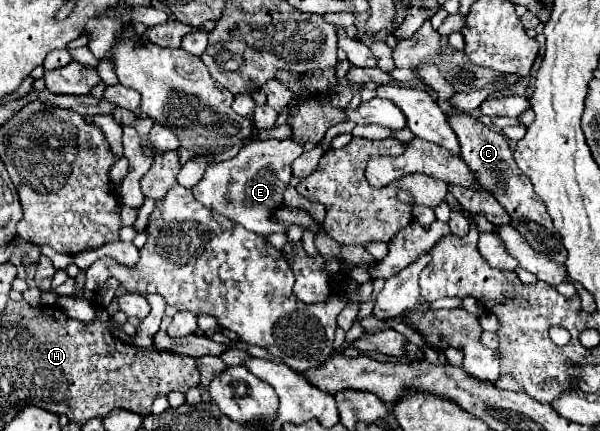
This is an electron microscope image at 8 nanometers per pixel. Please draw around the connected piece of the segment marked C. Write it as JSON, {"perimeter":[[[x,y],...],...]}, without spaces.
{"perimeter":[[[426,63],[426,67],[420,67],[420,69],[416,67],[416,73],[434,91],[438,107],[444,111],[444,115],[448,119],[448,125],[458,135],[458,141],[460,141],[460,147],[462,147],[462,159],[472,169],[480,187],[490,191],[490,195],[496,197],[496,201],[510,215],[510,225],[522,237],[526,237],[530,247],[534,247],[536,251],[542,251],[544,255],[548,255],[556,263],[564,263],[566,261],[566,251],[564,251],[564,245],[560,243],[560,235],[556,235],[554,223],[552,223],[552,219],[550,219],[550,215],[544,207],[544,201],[534,193],[534,187],[532,187],[530,179],[516,167],[516,161],[512,157],[512,149],[510,149],[508,139],[502,133],[498,133],[496,129],[486,127],[480,119],[452,109],[452,95],[456,93],[456,89],[452,87],[452,83],[446,81],[446,77],[442,75],[442,71],[436,65]]]}

